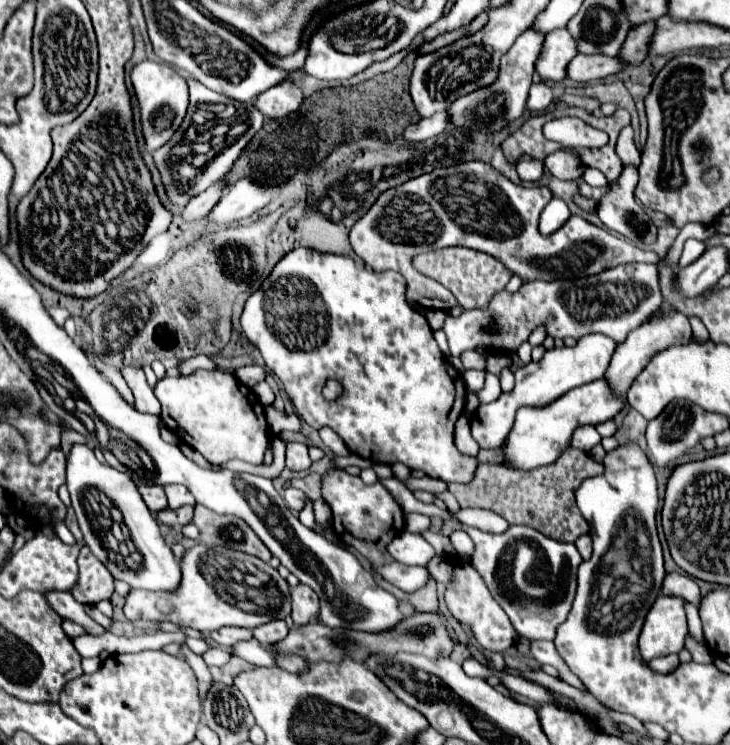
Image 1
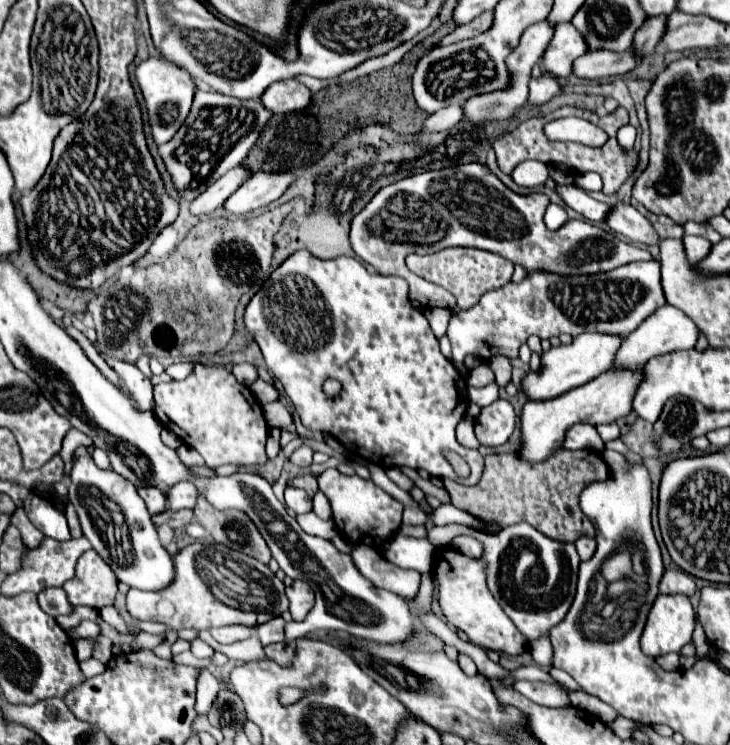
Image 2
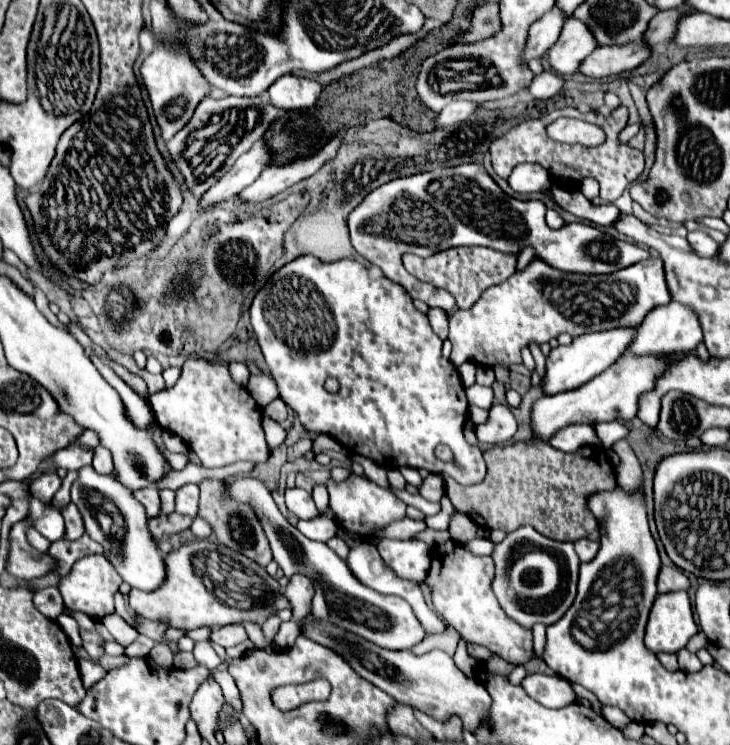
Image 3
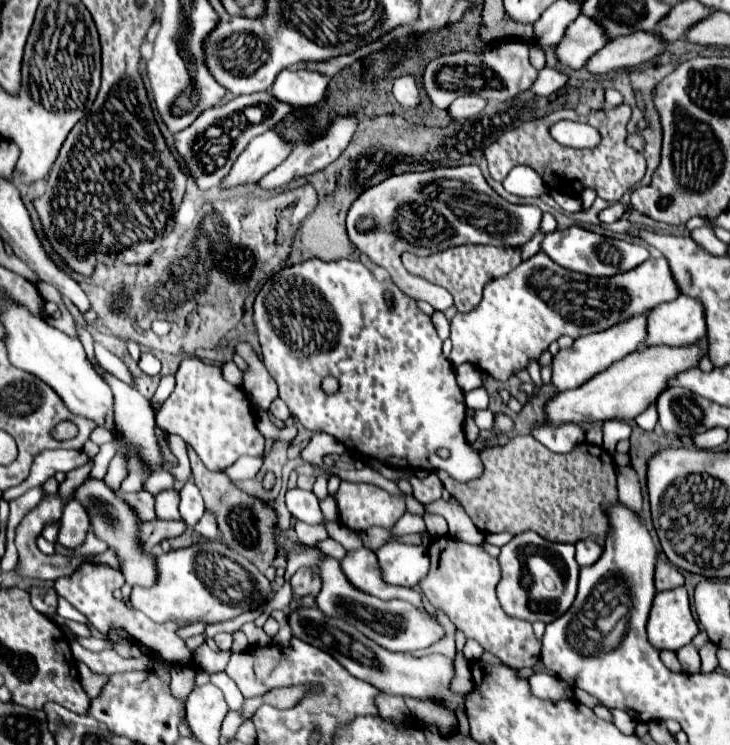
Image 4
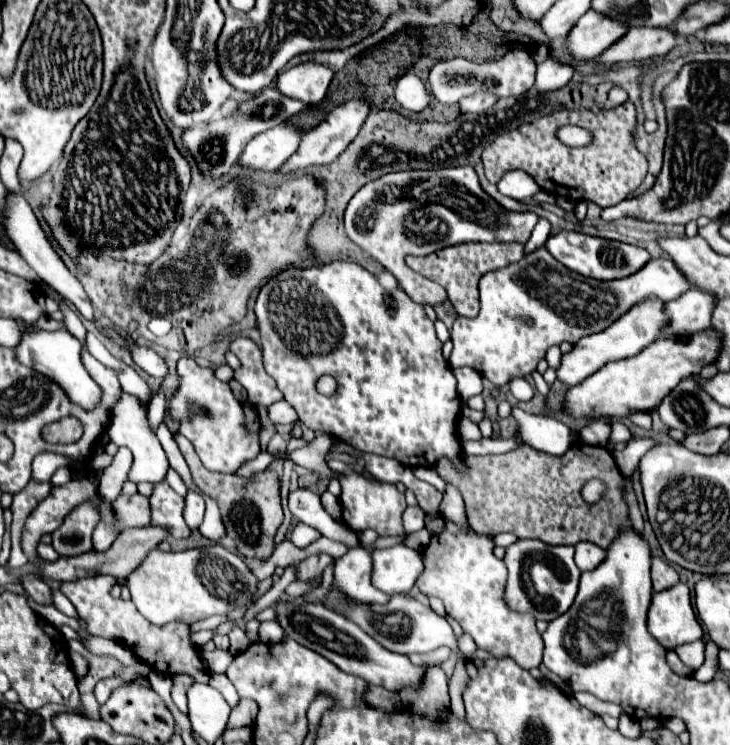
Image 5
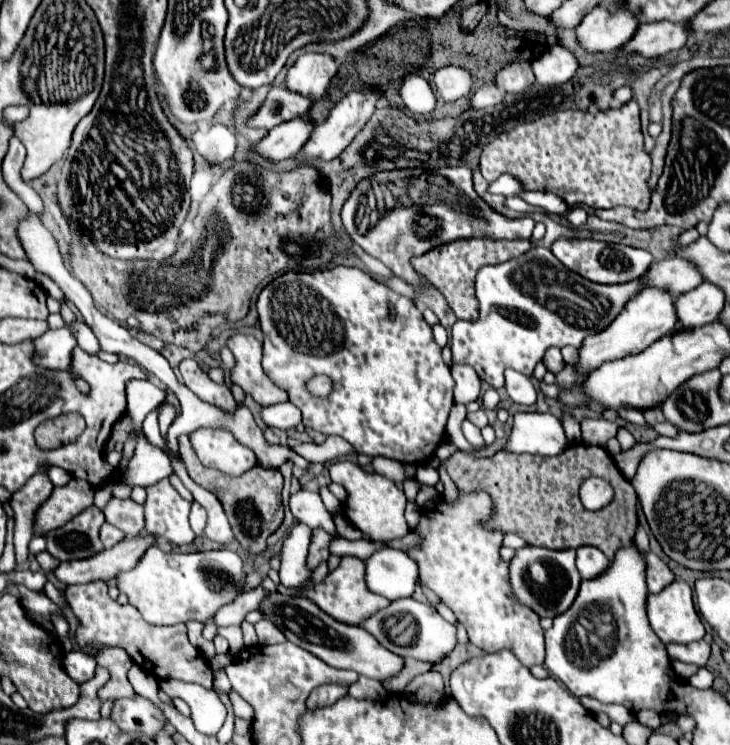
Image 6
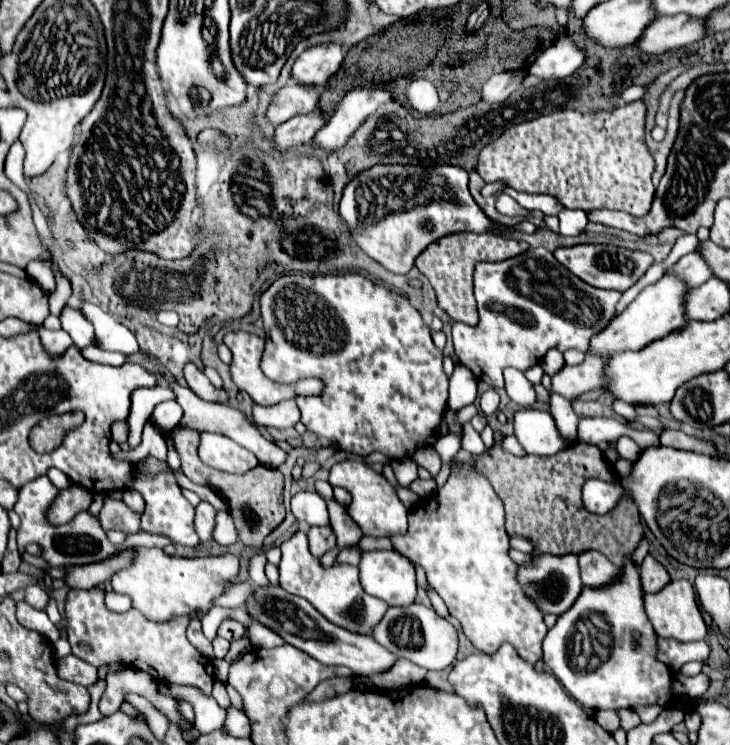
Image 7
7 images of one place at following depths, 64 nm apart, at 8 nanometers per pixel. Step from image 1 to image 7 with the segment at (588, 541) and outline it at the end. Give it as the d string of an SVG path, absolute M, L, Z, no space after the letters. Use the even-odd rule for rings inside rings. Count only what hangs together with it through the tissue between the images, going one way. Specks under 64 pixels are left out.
M596 550L580 552L578 560L580 560L580 574L582 574L584 586L608 584L608 580L612 580L620 572L618 566L614 566L612 562L608 562L606 556L602 556Z

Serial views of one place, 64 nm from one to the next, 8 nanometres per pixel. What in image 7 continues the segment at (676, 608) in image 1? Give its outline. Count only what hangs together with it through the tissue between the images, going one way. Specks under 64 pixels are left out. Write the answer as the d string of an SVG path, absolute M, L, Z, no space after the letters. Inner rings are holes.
M672 580L658 594L646 594L644 606L646 606L648 620L654 626L654 632L662 638L674 638L680 642L694 642L694 640L704 640L708 634L706 624L702 620L702 614L696 604L694 588L688 580Z

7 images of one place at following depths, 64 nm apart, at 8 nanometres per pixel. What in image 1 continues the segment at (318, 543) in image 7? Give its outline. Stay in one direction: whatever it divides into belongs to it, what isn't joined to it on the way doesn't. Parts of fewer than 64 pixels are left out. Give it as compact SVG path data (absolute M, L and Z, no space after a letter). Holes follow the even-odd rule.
M300 584L292 588L292 620L296 626L300 626L300 622L316 620L318 612L320 612L320 598L310 586Z

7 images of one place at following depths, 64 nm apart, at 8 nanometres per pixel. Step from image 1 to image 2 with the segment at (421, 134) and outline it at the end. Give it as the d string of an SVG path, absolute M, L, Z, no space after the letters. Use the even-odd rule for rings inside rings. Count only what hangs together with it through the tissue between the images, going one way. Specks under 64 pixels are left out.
M452 104L446 106L444 110L438 110L434 114L430 114L424 124L422 124L422 134L436 134L442 130L452 128L454 124L458 124L462 120L462 112L460 112L460 104Z

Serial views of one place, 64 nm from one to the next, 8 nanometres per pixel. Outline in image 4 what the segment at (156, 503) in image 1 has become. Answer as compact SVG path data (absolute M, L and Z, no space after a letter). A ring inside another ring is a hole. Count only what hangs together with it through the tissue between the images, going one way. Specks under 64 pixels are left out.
M140 490L140 492L134 492L134 494L124 494L124 498L128 500L128 504L132 504L132 508L136 508L142 522L156 518L154 494L150 494L148 490Z

